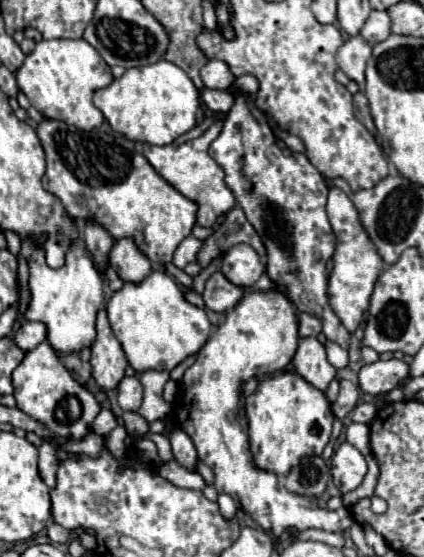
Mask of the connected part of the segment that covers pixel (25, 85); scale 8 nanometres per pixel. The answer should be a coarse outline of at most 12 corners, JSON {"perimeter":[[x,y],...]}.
{"perimeter":[[41,40],[17,84],[45,118],[103,124],[113,74],[79,40]]}

